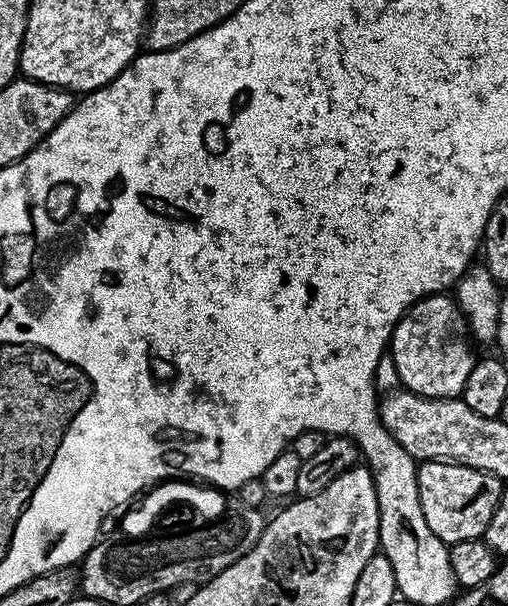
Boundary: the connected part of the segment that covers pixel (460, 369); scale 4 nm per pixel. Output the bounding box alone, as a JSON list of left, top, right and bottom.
[388,294,476,400]

